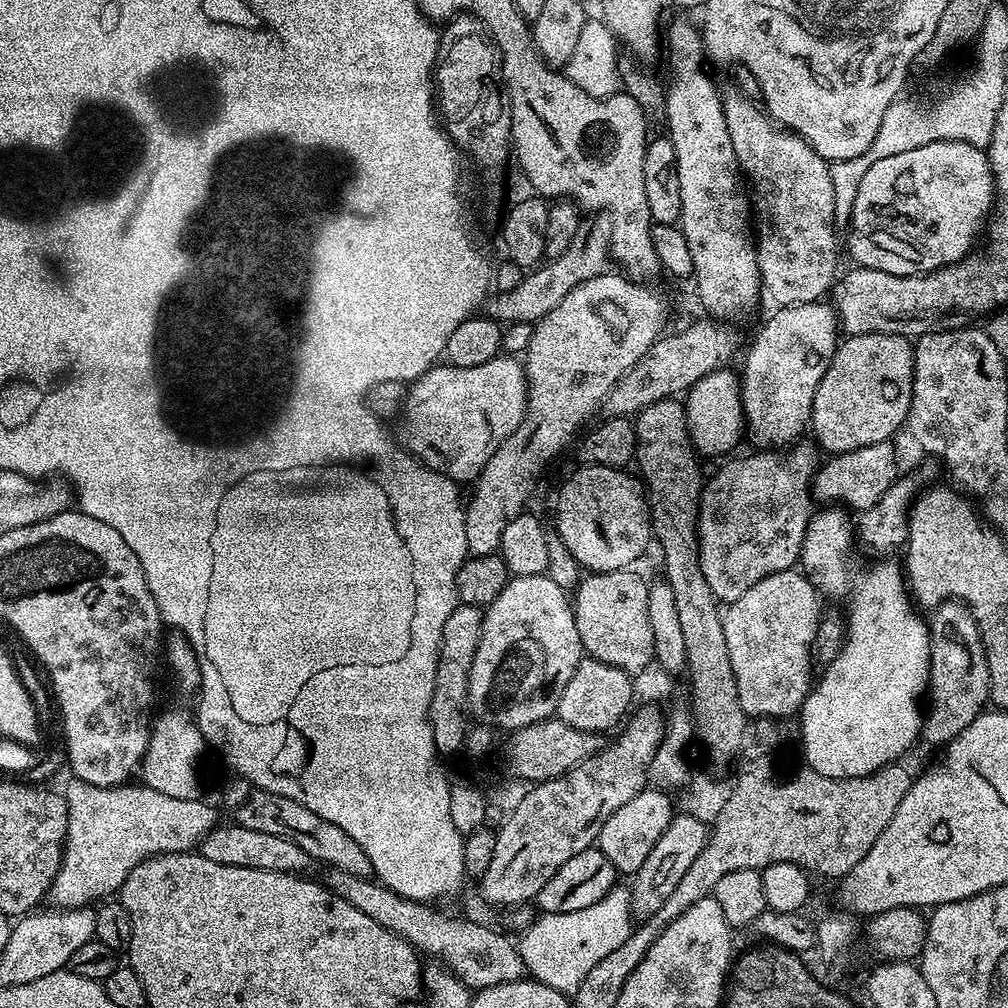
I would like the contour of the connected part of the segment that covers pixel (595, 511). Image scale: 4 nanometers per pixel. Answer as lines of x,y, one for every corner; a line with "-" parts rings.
590,464
577,467
577,472
560,488
560,501
556,504
554,532
566,544
581,569
588,572
618,572
627,569
648,548
653,539
648,519
648,502
641,481
631,471

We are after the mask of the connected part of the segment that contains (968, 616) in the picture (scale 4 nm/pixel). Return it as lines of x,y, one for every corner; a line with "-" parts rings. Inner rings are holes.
946,600
927,617
932,638
930,674
926,689
926,715
922,720
923,743
947,746
974,718
985,711
990,700
990,666
972,609
959,600

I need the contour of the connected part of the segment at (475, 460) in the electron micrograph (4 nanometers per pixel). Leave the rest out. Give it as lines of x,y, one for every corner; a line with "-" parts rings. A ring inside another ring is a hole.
501,354
482,362
482,366
459,368
444,362
422,374
407,385
402,401
400,416
399,443
405,452
416,457
431,472
440,472
457,482
475,481
480,471
490,462
490,458
524,417
524,407
528,405
528,376
524,373
523,363
515,355

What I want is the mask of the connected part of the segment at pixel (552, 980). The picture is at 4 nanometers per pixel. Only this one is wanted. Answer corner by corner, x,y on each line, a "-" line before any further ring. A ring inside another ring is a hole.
627,887
611,888
594,906
586,910
570,910
570,914
543,913
544,919
544,965
538,972
538,979
554,990
571,994
582,986
582,978
597,962
602,962
606,954
611,954
617,946
622,946
630,938
634,927
634,917
630,906
630,891

